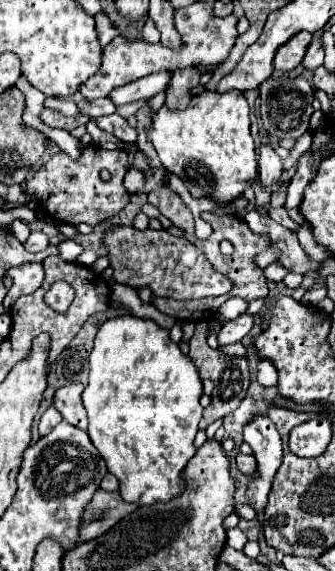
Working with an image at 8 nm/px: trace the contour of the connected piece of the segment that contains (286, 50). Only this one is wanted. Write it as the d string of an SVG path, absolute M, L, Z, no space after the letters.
M307 31L295 33L295 37L291 37L291 41L287 41L285 45L281 45L275 51L275 59L273 59L275 69L281 69L281 71L295 69L303 61L303 55L305 55L311 39L313 39L313 35Z

